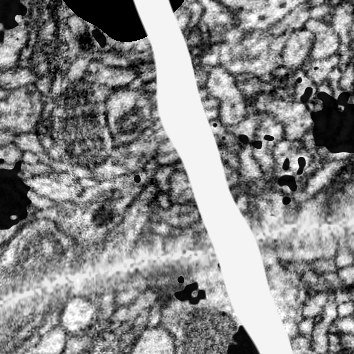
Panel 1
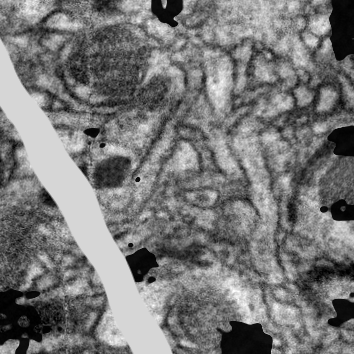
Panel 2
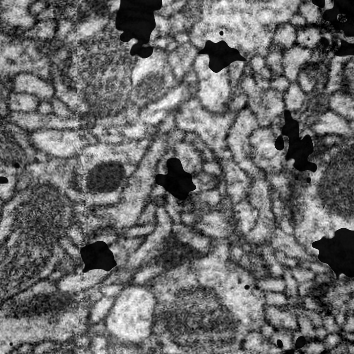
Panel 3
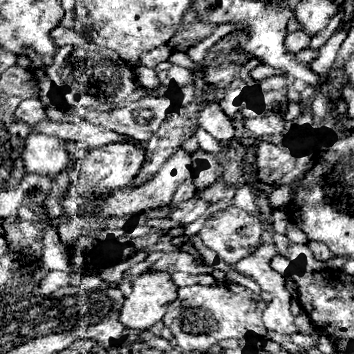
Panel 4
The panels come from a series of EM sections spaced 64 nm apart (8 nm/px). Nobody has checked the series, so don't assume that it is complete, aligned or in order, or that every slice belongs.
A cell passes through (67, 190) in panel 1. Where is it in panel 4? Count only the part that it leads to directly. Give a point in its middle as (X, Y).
(41, 153)

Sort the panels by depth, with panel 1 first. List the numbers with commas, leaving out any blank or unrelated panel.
1, 3, 2, 4

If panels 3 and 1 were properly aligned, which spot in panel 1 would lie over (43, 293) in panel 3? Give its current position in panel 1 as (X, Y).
(51, 348)

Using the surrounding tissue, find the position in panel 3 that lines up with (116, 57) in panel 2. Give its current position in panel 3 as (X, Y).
(104, 62)

